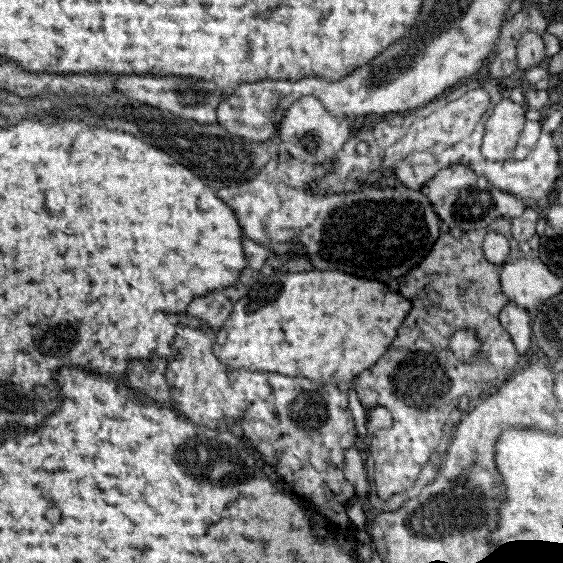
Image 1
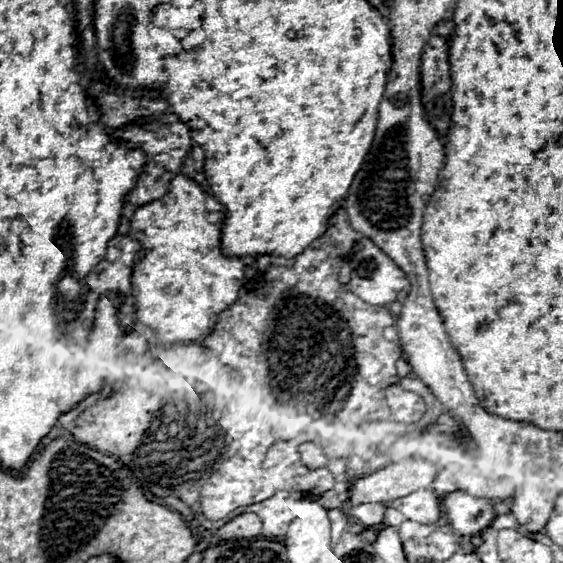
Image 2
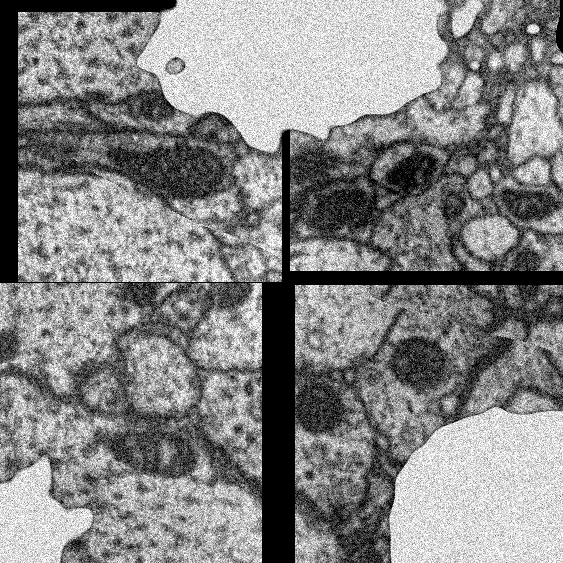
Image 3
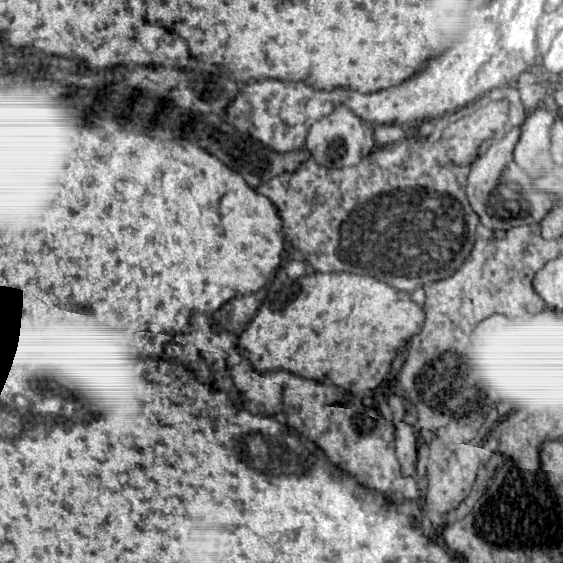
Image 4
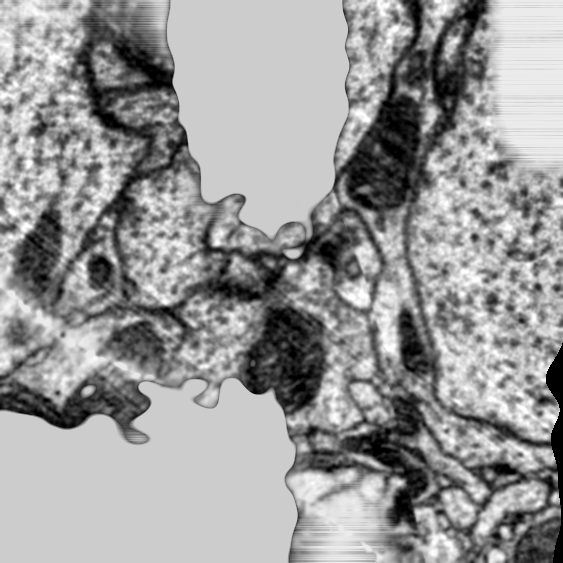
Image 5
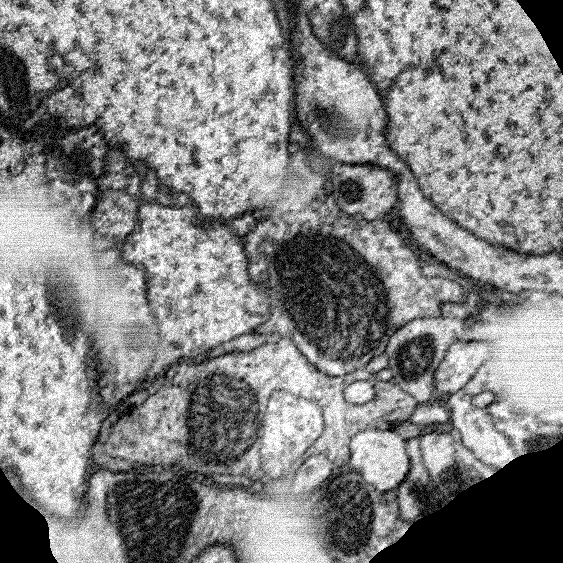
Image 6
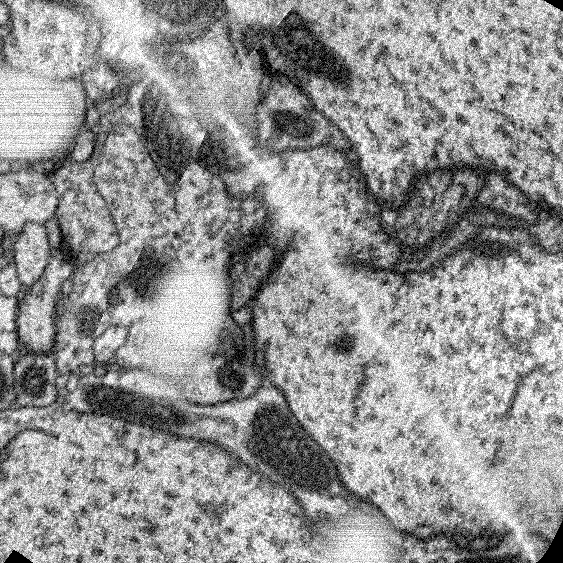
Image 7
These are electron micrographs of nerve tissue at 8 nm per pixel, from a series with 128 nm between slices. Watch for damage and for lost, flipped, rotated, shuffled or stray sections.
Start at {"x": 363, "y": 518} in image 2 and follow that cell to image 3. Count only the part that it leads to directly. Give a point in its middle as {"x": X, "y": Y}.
{"x": 481, "y": 186}

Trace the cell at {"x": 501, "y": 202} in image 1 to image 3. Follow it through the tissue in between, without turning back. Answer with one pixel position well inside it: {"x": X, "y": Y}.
{"x": 408, "y": 168}

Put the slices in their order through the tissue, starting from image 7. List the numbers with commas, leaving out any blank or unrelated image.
7, 5, 2, 6, 4, 1, 3

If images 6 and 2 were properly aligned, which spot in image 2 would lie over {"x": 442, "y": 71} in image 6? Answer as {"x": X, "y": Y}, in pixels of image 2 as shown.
{"x": 506, "y": 203}

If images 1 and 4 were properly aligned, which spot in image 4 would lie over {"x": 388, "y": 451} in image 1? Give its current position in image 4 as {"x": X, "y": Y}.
{"x": 444, "y": 459}

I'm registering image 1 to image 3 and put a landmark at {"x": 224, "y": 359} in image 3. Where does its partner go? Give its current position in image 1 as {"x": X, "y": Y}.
{"x": 257, "y": 357}

